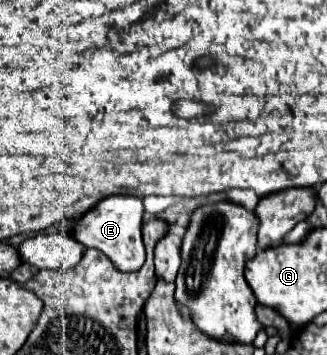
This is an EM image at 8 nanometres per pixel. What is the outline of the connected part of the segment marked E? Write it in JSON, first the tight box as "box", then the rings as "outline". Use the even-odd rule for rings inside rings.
{"box":[73,195,145,273],"outline":[[[109,195],[101,199],[91,211],[83,213],[73,225],[73,237],[85,247],[99,249],[109,257],[109,261],[123,273],[137,271],[145,261],[145,249],[141,239],[141,223],[143,223],[143,203],[133,195]]]}

